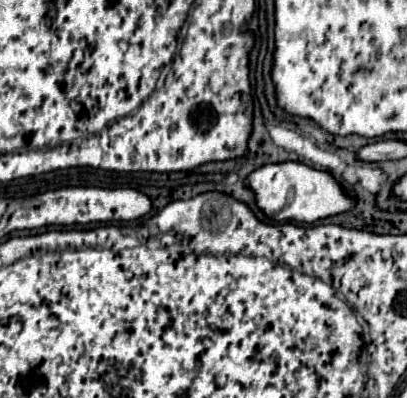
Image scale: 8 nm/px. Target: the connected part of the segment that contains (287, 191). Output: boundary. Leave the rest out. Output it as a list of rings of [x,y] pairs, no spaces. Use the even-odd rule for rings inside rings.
[[[299,161],[271,163],[255,169],[249,175],[249,187],[255,191],[257,205],[263,213],[275,221],[297,221],[297,223],[315,223],[337,213],[351,211],[357,205],[357,199],[345,189],[341,181],[329,171],[313,169]]]

